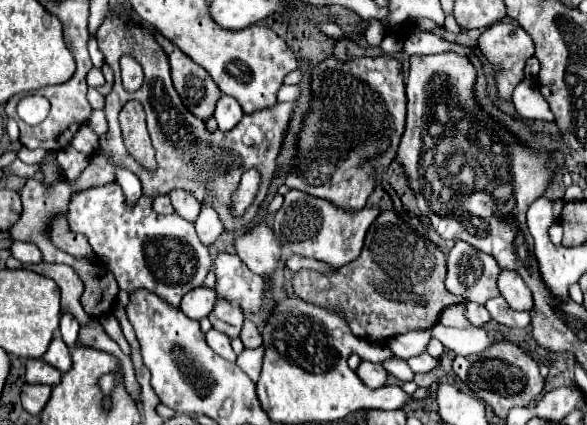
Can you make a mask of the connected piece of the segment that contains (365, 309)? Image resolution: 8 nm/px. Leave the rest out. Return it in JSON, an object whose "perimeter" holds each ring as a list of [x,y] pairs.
{"perimeter":[[[386,210],[368,228],[362,254],[356,260],[328,276],[314,270],[300,270],[292,284],[298,298],[346,316],[354,336],[384,342],[396,334],[432,328],[446,306],[462,302],[462,296],[446,290],[444,276],[446,256],[428,238]]]}

